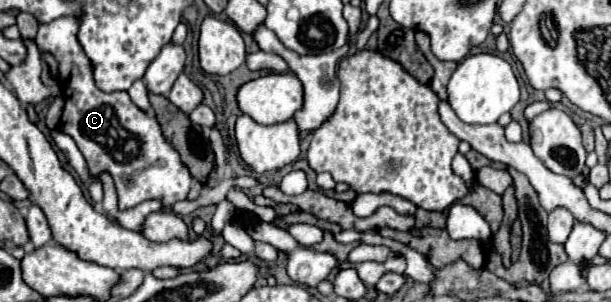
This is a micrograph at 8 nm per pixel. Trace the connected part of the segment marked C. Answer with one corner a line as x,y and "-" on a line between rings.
63,16
39,26
35,38
39,50
51,52
59,62
59,86
65,94
63,124
59,124
59,130
75,140
93,178
101,172
113,176
121,210
133,208
145,200
161,200
163,208
169,210
175,202
187,198
193,180
191,174
187,174
187,168
179,162
179,154
175,154
171,144
163,138
155,116
139,110
127,92
107,94
95,86
89,58
75,38
77,28
75,18

